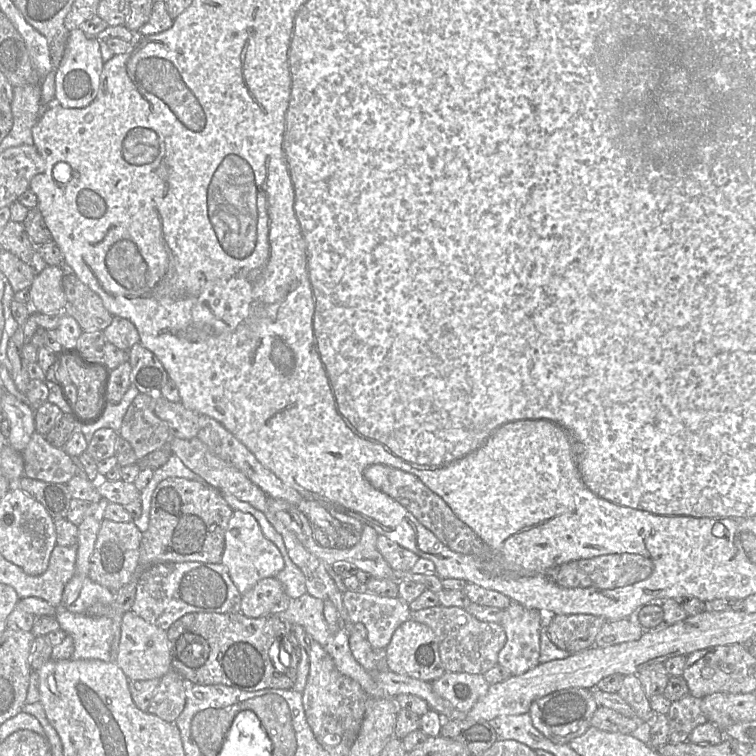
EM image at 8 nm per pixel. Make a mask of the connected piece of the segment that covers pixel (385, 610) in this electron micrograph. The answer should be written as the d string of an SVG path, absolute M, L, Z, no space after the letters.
M359 589L341 590L343 604L351 624L362 623L367 630L367 640L375 651L383 651L389 644L394 631L410 618L409 604L399 597L389 598Z

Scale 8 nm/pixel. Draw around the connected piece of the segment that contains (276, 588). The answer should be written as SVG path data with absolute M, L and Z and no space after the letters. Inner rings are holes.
M264 578L252 589L241 595L240 612L249 618L271 614L274 603L284 594L276 578Z

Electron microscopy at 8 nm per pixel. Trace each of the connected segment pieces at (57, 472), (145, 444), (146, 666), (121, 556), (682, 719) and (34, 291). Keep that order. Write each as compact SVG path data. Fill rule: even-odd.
M35 431L22 451L24 476L54 483L64 483L78 474L74 459L62 448L53 447L45 436Z
M139 393L129 405L119 436L132 446L137 460L170 442L171 432L155 413L155 395Z
M133 611L122 616L121 639L114 662L121 668L129 681L160 679L171 667L171 652L167 632L156 627Z
M104 519L97 534L94 550L90 557L89 576L96 583L116 592L127 584L137 571L140 542L143 532L131 522L114 522Z
M688 694L680 700L671 702L668 721L668 743L678 744L688 740L692 730L707 722L701 708L701 699Z
M49 266L37 276L29 288L30 307L34 313L64 313L66 296L63 273L58 266Z

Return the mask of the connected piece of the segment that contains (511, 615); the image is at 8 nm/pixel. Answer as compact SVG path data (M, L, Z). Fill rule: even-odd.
M512 600L504 609L500 625L506 633L506 643L498 654L497 663L509 670L511 675L518 676L539 664L539 634L544 628L544 614L537 609L527 608Z

